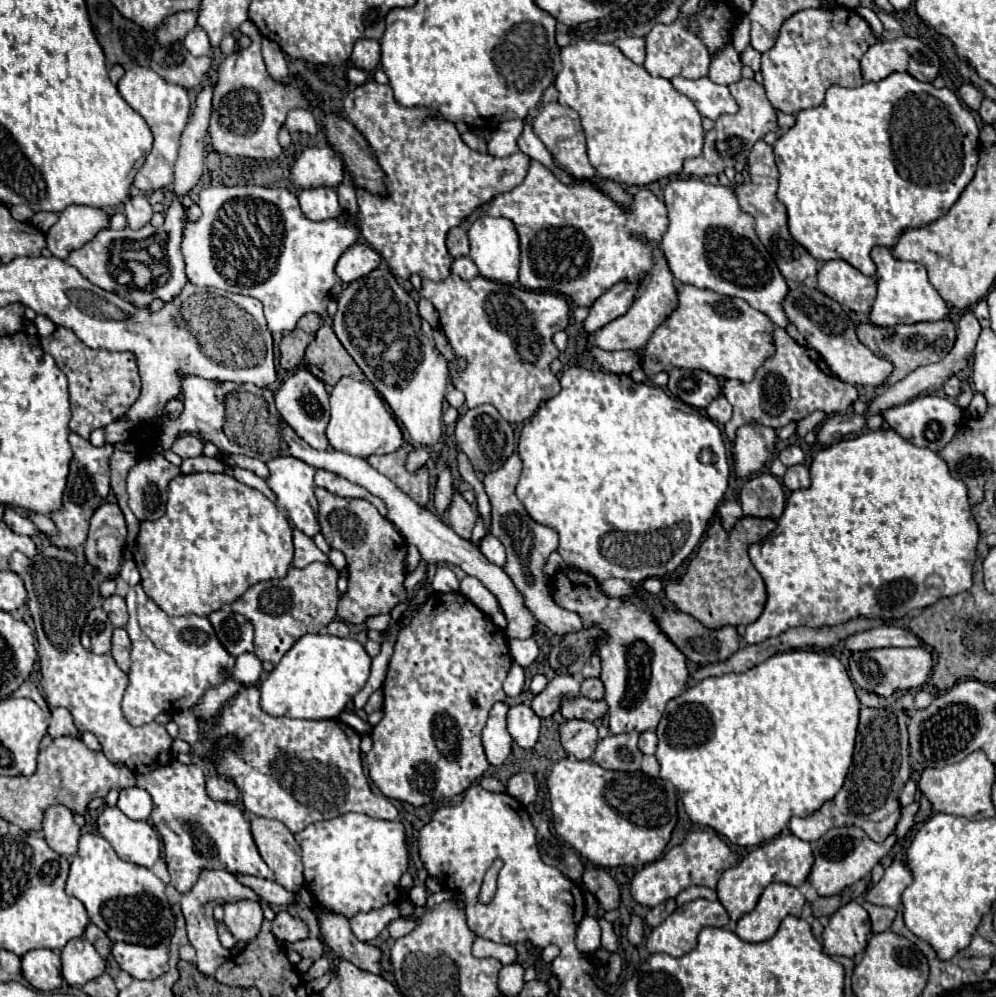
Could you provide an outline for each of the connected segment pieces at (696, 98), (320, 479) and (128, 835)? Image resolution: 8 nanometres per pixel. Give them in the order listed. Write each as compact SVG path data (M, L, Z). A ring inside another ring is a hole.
M674 77L670 81L682 95L692 99L692 103L696 105L700 115L704 115L712 121L718 119L722 113L738 111L738 103L730 95L730 89L726 85L718 85L718 83L710 81L710 77L702 77L702 79Z
M320 469L320 471L316 473L314 483L316 483L318 487L328 489L328 491L334 493L334 495L340 495L340 497L362 497L362 499L368 499L370 503L374 503L374 505L378 507L378 511L380 511L382 515L388 513L388 509L386 509L386 505L384 505L384 501L382 501L380 497L374 497L374 495L372 495L370 491L366 491L364 487L360 487L360 485L356 485L356 483L352 483L352 481L340 477L340 475L336 475L336 473L330 473L330 471L326 471L326 469Z
M104 807L96 823L98 833L110 841L120 859L150 869L160 857L160 835L146 821L132 821L118 807Z

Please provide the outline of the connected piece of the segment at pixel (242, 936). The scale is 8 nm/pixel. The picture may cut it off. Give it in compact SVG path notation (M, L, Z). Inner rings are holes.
M238 901L234 905L224 905L224 923L236 941L252 943L262 925L262 909L256 901Z

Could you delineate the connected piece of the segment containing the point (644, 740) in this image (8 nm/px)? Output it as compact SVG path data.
M644 731L644 733L640 735L638 747L640 747L640 751L642 751L644 755L654 755L654 753L656 753L656 743L658 743L656 733L654 733L654 731Z

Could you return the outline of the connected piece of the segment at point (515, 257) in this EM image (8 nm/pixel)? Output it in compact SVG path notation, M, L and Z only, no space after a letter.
M488 215L478 217L468 229L468 239L470 239L470 257L476 263L482 277L502 283L514 283L518 279L520 247L518 247L518 233L510 219L504 217L494 219Z

